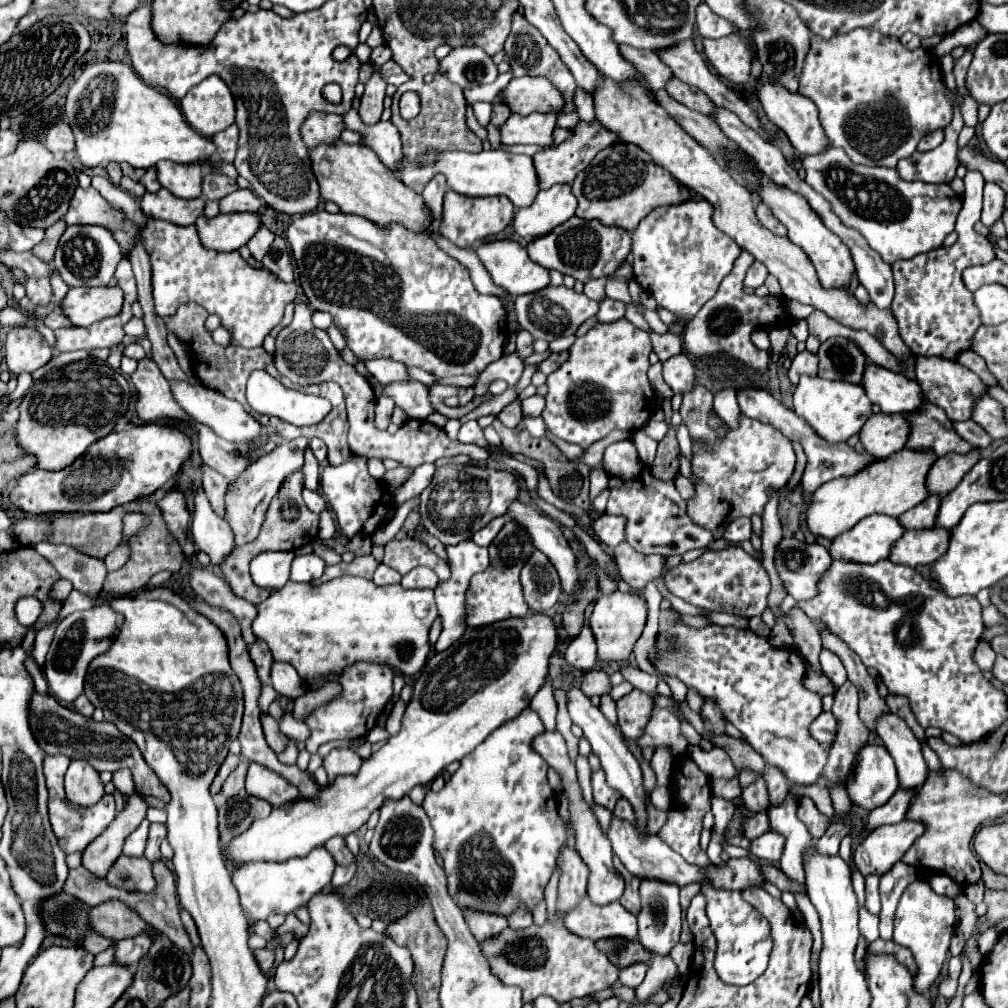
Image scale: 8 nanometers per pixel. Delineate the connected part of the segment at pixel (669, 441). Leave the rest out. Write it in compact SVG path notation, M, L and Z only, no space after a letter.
M671 428L667 432L667 436L659 442L657 456L655 456L655 462L651 466L653 476L659 480L671 480L679 470L679 458L677 456L679 456L679 444L675 438L675 428Z

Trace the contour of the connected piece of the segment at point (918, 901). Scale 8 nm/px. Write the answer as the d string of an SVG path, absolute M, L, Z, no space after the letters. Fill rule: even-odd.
M915 880L905 888L895 914L893 940L901 946L907 946L913 952L913 958L917 964L913 986L919 994L925 994L937 982L941 968L947 960L949 942L953 938L955 928L957 928L957 916L955 916L955 904L951 898L935 894L927 880Z

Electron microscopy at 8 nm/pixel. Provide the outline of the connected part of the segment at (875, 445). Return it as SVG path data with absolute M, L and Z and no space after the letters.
M873 414L859 432L859 440L875 458L887 458L901 450L909 438L909 422L903 414Z

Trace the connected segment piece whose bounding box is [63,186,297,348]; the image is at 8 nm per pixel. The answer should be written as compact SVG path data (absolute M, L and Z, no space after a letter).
M93 186L89 188L77 188L75 196L71 198L71 206L65 214L65 224L73 226L73 224L95 224L95 226L103 226L109 228L117 240L117 244L121 246L121 252L125 258L129 258L133 246L137 242L143 244L143 248L149 254L151 260L151 286L153 286L153 300L155 300L155 310L159 316L171 316L173 312L177 312L177 308L185 302L197 302L201 304L209 314L217 314L221 316L221 324L227 326L233 332L233 344L237 346L245 346L245 348L255 348L263 344L263 338L271 332L271 328L275 328L281 322L283 316L283 308L285 304L295 300L295 284L287 284L281 282L273 276L269 276L265 270L261 268L253 268L249 266L241 254L235 252L217 252L217 250L207 250L199 236L197 236L197 228L195 224L191 226L177 226L177 224L169 224L165 220L153 220L153 216L145 216L145 226L137 224L135 220L129 220L125 216L123 210L113 208Z

